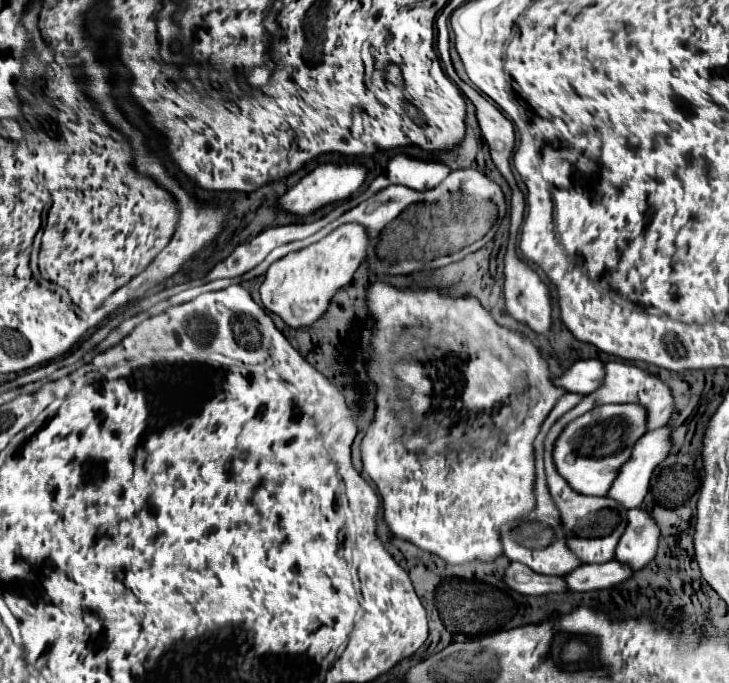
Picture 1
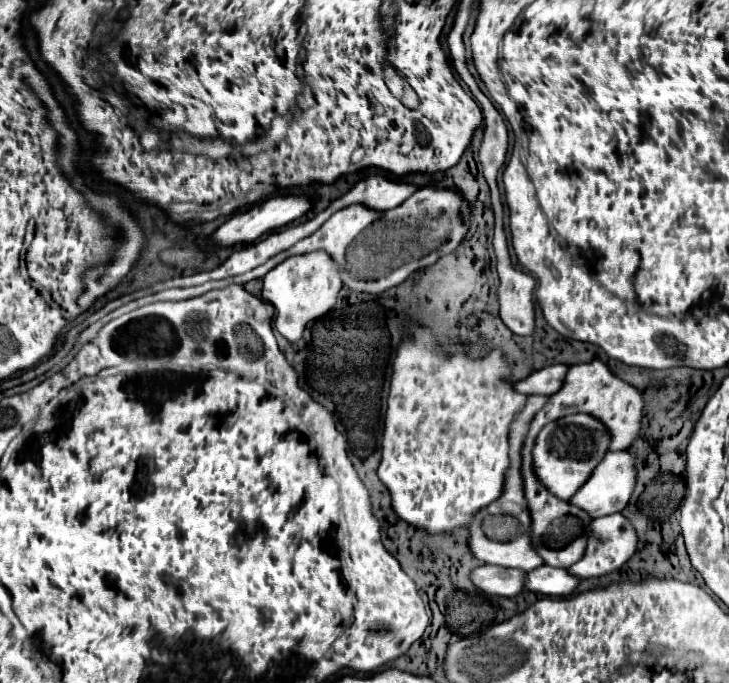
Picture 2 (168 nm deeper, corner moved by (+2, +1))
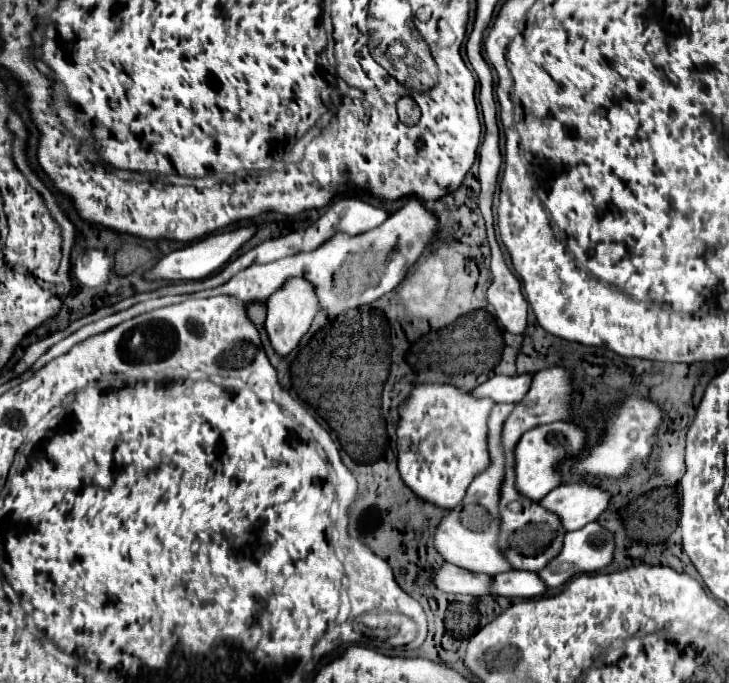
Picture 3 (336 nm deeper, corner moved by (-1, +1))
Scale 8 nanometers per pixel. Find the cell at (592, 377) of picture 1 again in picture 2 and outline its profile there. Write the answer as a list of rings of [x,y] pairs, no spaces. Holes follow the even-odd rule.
[[[549,365],[541,371],[531,373],[527,379],[517,381],[515,389],[525,395],[553,395],[563,387],[569,365]]]

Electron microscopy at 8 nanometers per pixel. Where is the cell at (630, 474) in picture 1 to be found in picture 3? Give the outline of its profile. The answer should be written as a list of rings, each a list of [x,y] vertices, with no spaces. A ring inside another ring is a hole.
[[[572,483],[552,489],[538,501],[538,505],[554,513],[564,529],[576,531],[598,519],[598,515],[608,507],[608,497],[604,497],[604,491],[588,483]]]

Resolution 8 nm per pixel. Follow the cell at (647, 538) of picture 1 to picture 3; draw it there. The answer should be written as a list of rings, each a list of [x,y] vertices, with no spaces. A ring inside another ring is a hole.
[[[594,521],[594,523],[584,525],[584,527],[578,529],[578,531],[566,533],[560,553],[558,553],[544,569],[536,571],[536,575],[544,581],[546,587],[560,587],[560,585],[564,585],[570,577],[574,577],[576,573],[594,573],[594,571],[606,567],[606,565],[612,561],[612,555],[614,555],[614,535],[612,535],[610,531],[606,531],[604,527],[600,527],[600,525]],[[558,565],[562,565],[564,571],[554,573],[552,569],[558,567]]]

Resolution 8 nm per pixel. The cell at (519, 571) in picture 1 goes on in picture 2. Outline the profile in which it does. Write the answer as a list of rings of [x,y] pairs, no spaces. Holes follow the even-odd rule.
[[[483,565],[471,573],[475,587],[489,595],[515,597],[525,589],[527,573],[521,569],[507,569],[497,565]]]

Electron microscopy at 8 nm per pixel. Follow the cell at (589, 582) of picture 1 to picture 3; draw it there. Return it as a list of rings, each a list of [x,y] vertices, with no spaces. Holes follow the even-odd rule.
[[[506,571],[506,573],[492,575],[490,591],[492,595],[532,599],[542,595],[546,587],[532,571]]]

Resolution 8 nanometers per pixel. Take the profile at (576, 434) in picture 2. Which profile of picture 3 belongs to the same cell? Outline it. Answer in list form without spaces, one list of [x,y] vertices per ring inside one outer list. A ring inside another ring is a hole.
[[[556,421],[556,423],[538,425],[534,429],[528,429],[514,447],[516,491],[532,501],[538,501],[540,497],[544,497],[544,493],[550,493],[552,489],[556,489],[560,485],[560,475],[556,473],[556,463],[564,457],[580,455],[584,451],[584,441],[586,441],[584,431],[566,421]]]

